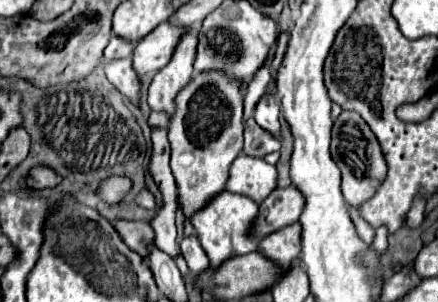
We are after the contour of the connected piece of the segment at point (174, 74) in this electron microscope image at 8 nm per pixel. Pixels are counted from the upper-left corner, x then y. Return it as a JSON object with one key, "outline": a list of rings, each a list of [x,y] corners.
{"outline":[[[190,27],[178,41],[178,47],[174,49],[170,63],[164,69],[160,69],[160,73],[154,75],[148,87],[148,105],[152,109],[168,111],[168,115],[174,113],[174,97],[184,85],[188,85],[194,73],[196,45],[198,29]]]}

